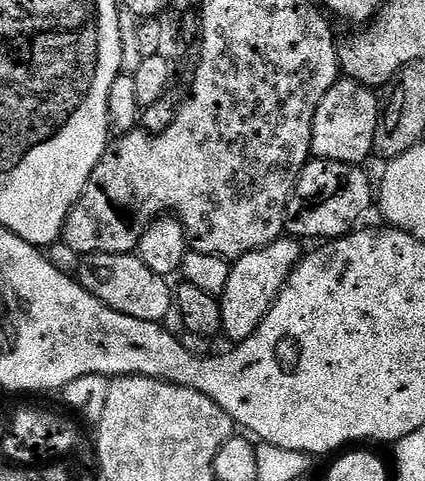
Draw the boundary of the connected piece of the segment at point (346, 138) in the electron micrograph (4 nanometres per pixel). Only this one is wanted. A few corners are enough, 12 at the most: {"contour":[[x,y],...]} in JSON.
{"contour":[[340,78],[321,98],[311,156],[366,165],[380,109]]}

